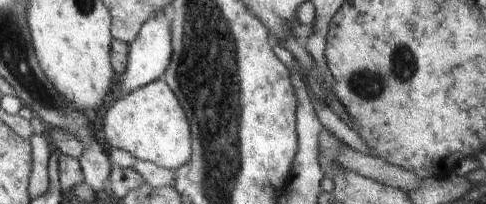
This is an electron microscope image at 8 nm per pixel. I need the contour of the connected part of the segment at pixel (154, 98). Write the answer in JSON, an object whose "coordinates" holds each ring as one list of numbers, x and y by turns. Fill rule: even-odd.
{"coordinates":[[161,78,115,101,105,113,103,129,112,148,127,151,137,160,177,170,191,159,191,133,186,113]]}

